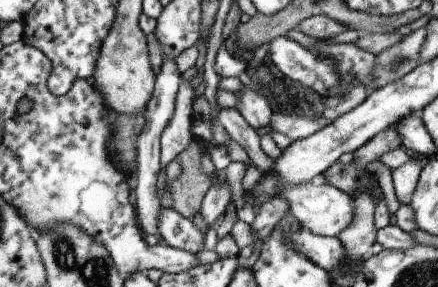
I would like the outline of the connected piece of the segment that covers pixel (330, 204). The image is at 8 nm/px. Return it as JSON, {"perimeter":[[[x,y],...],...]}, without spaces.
{"perimeter":[[[326,182],[319,186],[311,183],[283,185],[283,191],[279,193],[279,197],[289,201],[291,212],[295,214],[295,219],[301,223],[303,228],[318,236],[337,236],[353,219],[353,198],[349,193],[343,192]]]}

